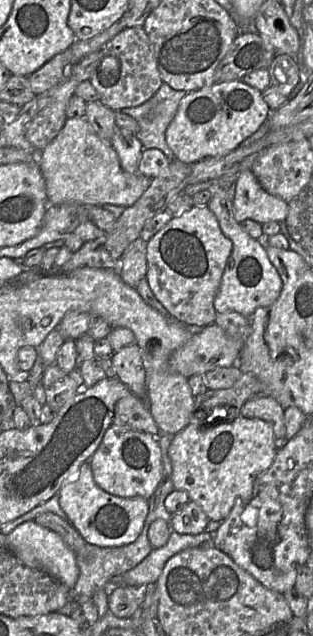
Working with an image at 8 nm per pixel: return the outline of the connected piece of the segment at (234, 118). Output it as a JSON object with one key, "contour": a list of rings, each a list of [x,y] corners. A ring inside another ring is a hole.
{"contour":[[[242,80],[215,82],[182,98],[166,130],[166,143],[174,159],[193,165],[207,158],[224,156],[268,122],[271,110],[256,88]]]}

